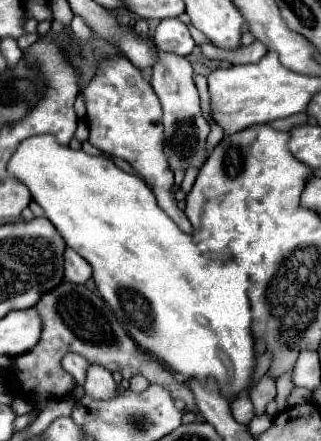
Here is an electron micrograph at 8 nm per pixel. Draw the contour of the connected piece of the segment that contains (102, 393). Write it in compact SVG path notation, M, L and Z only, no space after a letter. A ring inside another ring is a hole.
M92 363L86 373L84 391L92 397L112 397L112 393L116 393L116 383L112 379L112 373L102 365Z

